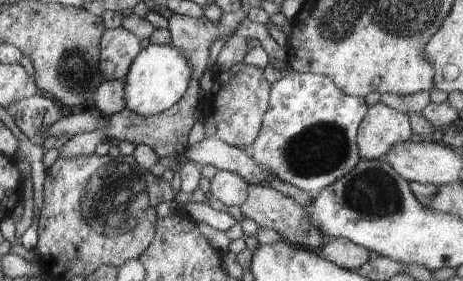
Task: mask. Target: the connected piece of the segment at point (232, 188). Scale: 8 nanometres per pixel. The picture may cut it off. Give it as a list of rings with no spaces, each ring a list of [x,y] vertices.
[[[217,170],[210,180],[211,195],[226,206],[240,207],[249,199],[249,183],[239,174]]]

